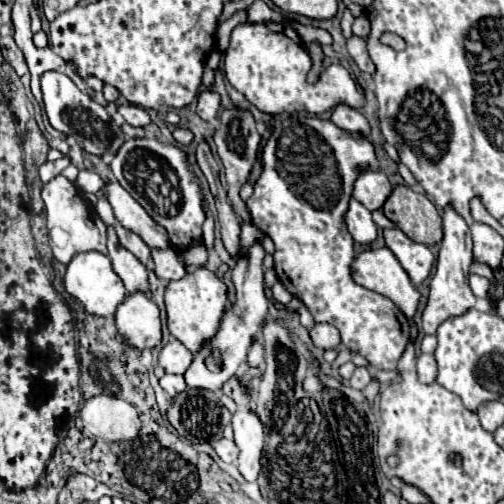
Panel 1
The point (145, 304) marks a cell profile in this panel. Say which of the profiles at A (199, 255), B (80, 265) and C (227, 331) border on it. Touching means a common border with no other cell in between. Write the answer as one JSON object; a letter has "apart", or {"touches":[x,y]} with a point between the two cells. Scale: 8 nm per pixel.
{"A":"apart","B":{"touches":[118,305]},"C":"apart"}

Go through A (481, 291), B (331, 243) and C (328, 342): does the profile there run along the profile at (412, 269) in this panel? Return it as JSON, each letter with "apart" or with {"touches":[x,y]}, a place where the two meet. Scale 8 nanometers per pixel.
{"A":"apart","B":"apart","C":"apart"}

